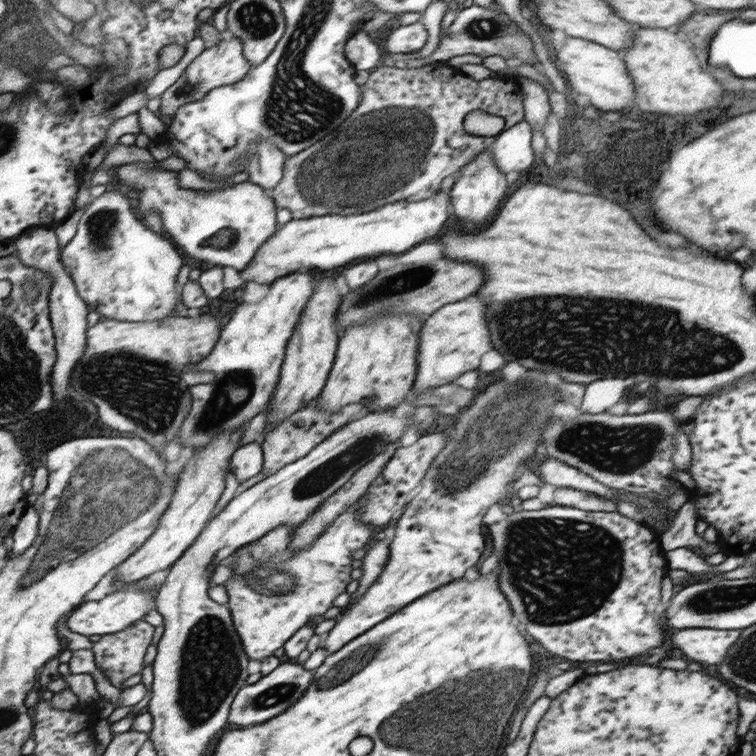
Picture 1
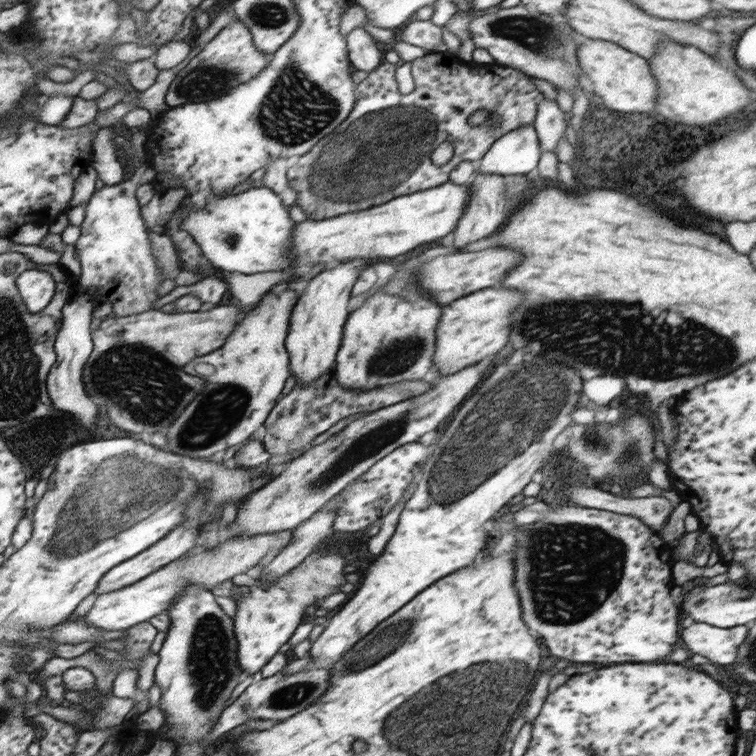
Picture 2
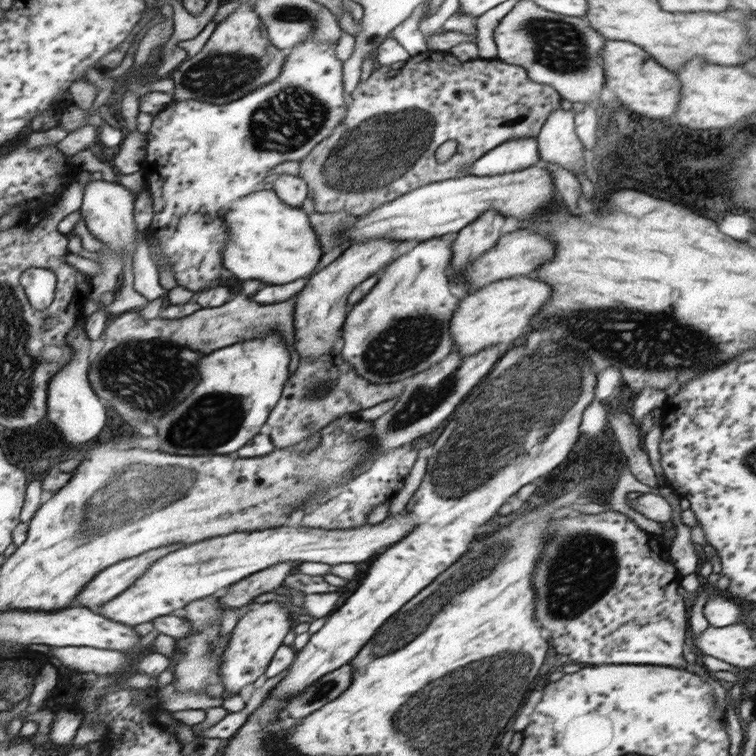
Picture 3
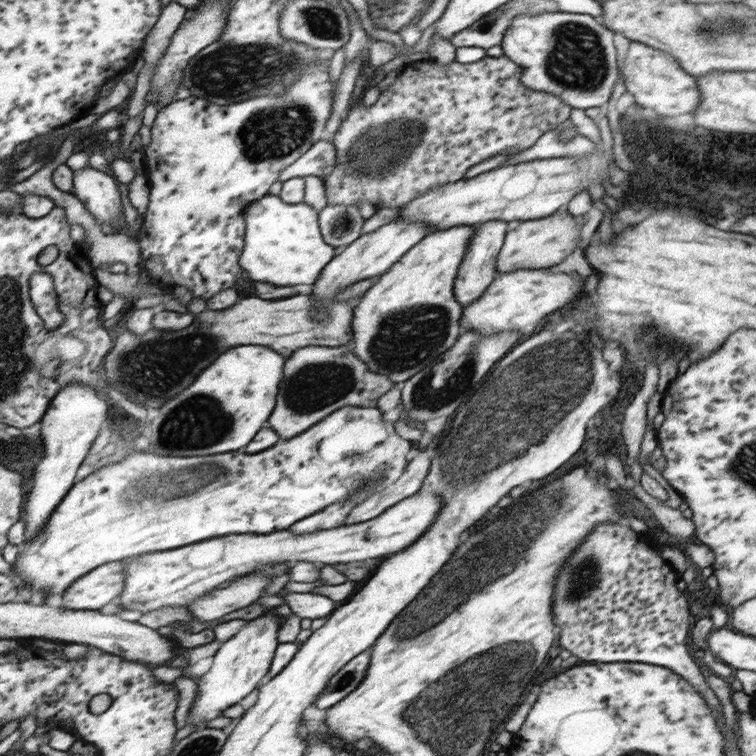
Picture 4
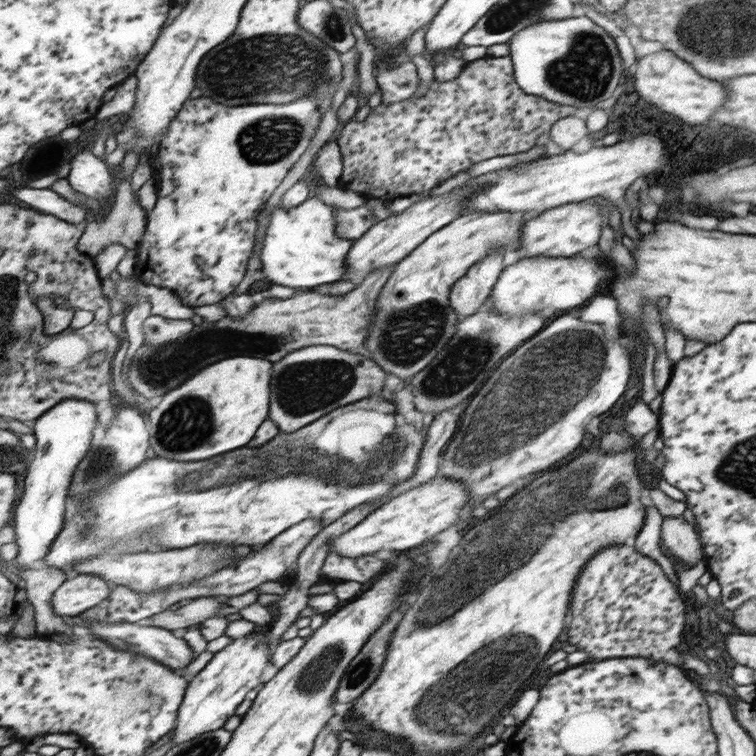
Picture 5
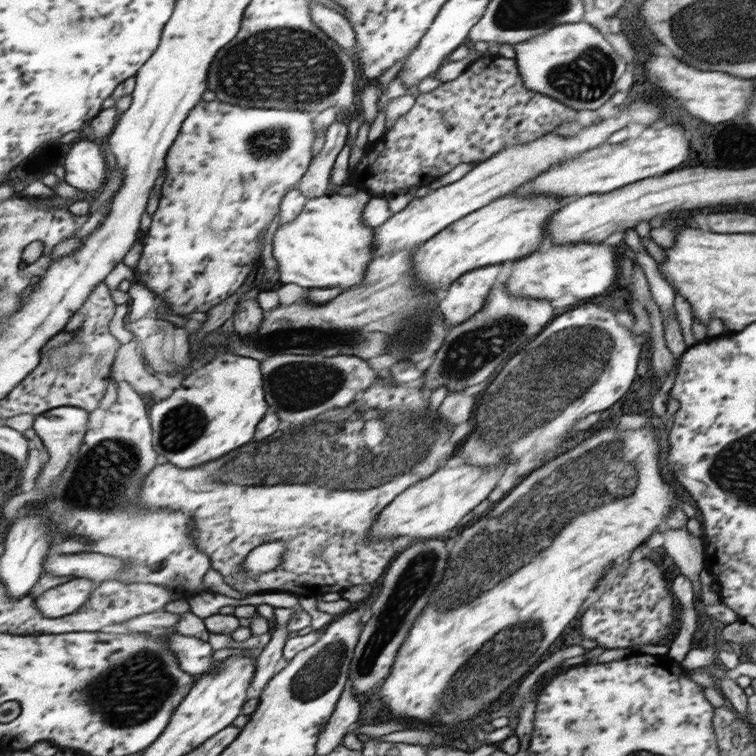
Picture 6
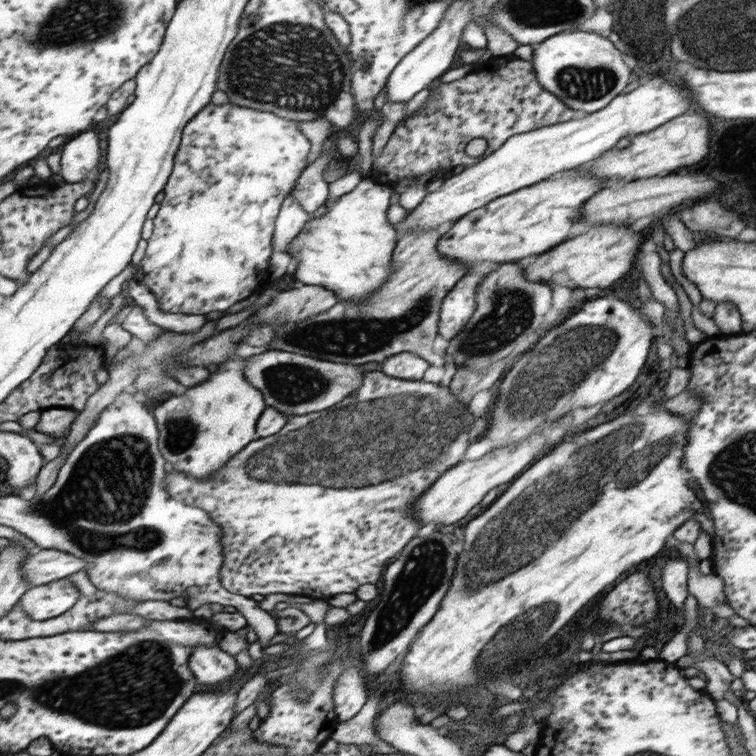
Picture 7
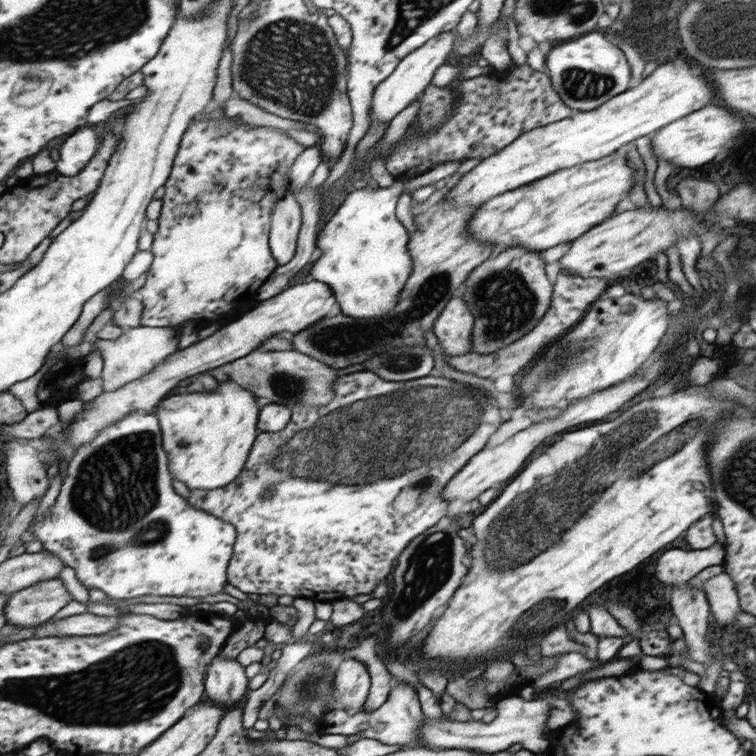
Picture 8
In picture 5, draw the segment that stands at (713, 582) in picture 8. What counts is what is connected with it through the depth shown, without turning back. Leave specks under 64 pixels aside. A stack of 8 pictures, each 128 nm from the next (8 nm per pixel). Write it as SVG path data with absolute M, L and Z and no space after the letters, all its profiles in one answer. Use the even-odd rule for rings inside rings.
M663 516L660 538L666 552L682 568L689 569L704 557L694 525L685 522L681 517Z

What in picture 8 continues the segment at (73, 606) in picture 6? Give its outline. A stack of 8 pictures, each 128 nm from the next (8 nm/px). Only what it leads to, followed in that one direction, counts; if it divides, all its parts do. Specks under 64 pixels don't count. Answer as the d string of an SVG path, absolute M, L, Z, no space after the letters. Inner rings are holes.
M61 578L41 581L9 597L5 607L7 622L21 628L39 626L45 620L51 620L71 600L74 596Z

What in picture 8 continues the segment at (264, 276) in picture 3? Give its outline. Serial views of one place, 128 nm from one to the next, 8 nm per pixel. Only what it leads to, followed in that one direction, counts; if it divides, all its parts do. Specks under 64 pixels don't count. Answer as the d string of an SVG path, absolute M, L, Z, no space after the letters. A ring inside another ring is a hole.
M396 179L385 188L372 189L363 186L361 189L349 191L327 224L315 236L315 247L321 250L321 254L312 263L307 274L311 274L313 278L321 278L321 282L329 285L333 294L337 294L335 297L340 305L340 312L349 318L375 320L392 312L409 274L412 274L413 262L408 252L409 234L394 216L397 198L403 193L401 181Z

